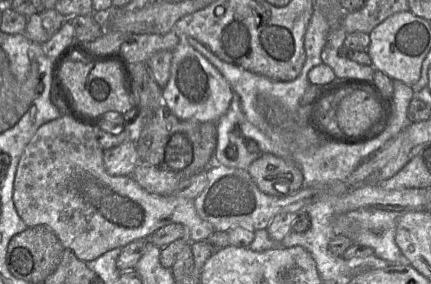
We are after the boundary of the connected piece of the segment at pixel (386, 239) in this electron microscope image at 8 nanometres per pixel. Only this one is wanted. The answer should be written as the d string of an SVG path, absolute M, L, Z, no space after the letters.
M359 208L347 213L359 222L355 243L371 247L374 254L390 264L409 265L395 242L396 227L401 212L383 208Z

